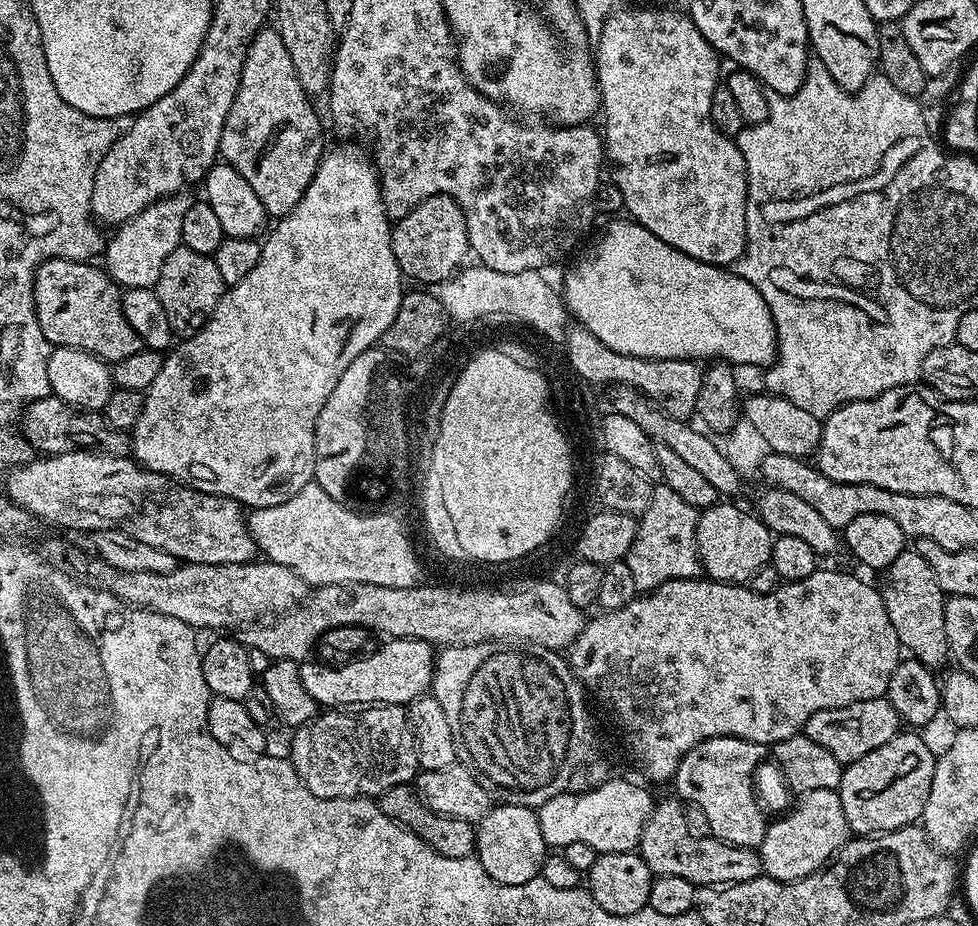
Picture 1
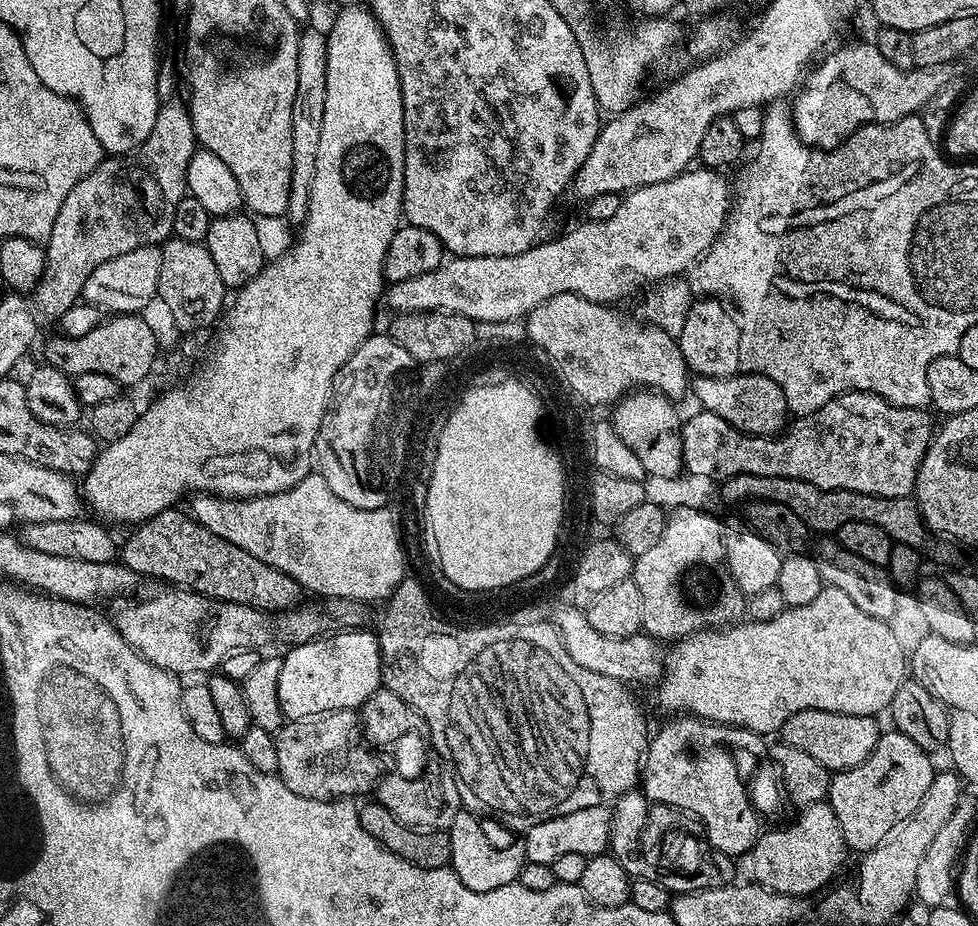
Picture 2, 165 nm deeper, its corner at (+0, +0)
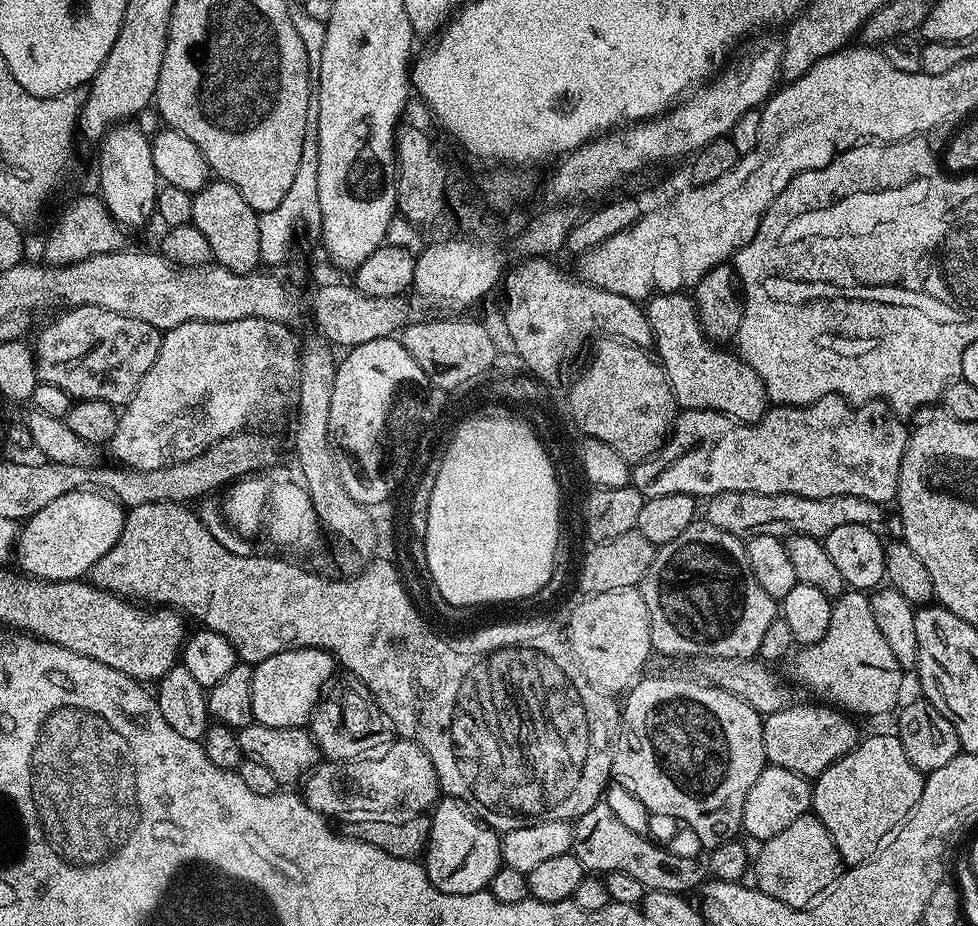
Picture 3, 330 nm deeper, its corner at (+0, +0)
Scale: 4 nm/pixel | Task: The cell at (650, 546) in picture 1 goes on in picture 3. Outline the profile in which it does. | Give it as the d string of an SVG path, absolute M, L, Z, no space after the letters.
M697 518L690 526L686 526L686 530L682 530L682 534L678 534L678 538L657 547L654 562L650 562L650 570L646 570L643 580L638 585L642 598L646 598L646 610L650 610L650 634L653 649L657 653L661 652L664 656L692 656L691 658L713 656L714 658L746 658L747 660L753 659L759 653L762 646L762 634L766 634L770 622L778 618L778 601L770 594L766 594L762 586L758 586L758 578L754 578L750 570L744 546L745 541L741 537L726 534L726 530L718 530L718 526L709 524L707 519Z

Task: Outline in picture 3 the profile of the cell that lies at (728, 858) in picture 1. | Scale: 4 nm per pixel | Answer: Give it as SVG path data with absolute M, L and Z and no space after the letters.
M596 803L574 821L571 853L578 858L578 862L582 862L584 869L592 874L631 874L633 878L638 878L638 882L642 882L645 890L688 894L696 883L701 883L700 872L694 861L683 860L682 857L659 848L654 841L639 836L610 805L604 803Z

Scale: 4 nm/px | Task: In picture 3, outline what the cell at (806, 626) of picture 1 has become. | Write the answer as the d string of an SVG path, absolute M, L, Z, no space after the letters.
M845 591L844 595L833 603L826 634L822 634L818 642L801 647L799 651L791 657L792 672L802 687L809 688L814 695L824 699L821 701L850 714L858 712L862 716L884 716L892 707L895 709L901 703L900 687L904 684L905 669L900 667L898 658L894 658L886 638L882 638L882 630L878 630L874 622L871 599L863 591Z

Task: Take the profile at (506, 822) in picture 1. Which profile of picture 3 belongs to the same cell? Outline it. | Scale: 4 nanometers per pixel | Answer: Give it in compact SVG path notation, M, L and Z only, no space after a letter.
M445 795L431 809L432 825L428 845L422 853L422 863L432 885L442 894L474 894L483 892L502 866L500 841L495 828L488 827L475 812L466 810L461 800Z

